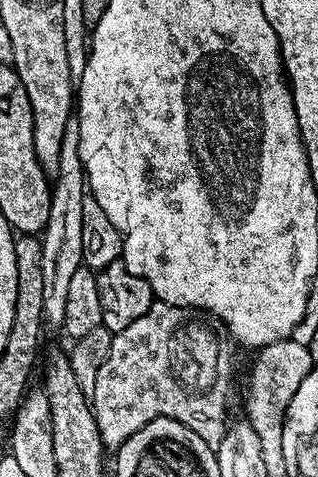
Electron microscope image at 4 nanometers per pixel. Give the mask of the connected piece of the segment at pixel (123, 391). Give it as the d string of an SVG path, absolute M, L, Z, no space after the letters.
M156 302L132 326L113 333L112 346L100 375L96 378L96 390L92 397L94 417L102 435L102 447L117 450L136 430L148 426L156 418L172 418L188 430L196 430L208 446L217 449L228 427L226 420L226 399L230 396L230 383L234 380L235 341L226 329L226 323L217 320L210 312L198 308L185 308Z

